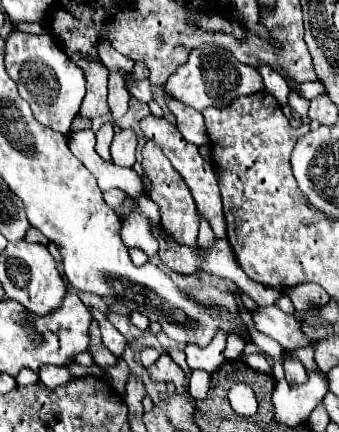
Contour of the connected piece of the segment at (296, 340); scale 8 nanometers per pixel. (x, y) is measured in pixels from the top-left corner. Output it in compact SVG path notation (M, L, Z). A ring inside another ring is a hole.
M276 306L258 308L256 312L252 312L252 316L256 328L274 338L284 350L304 348L312 344L312 340L302 332L302 324L292 314L284 314Z

